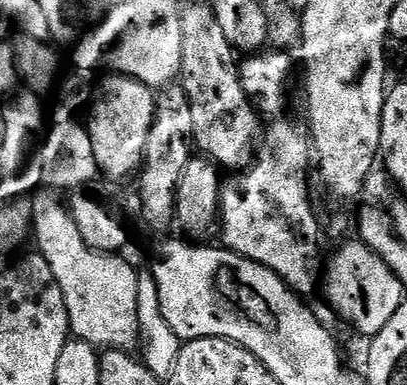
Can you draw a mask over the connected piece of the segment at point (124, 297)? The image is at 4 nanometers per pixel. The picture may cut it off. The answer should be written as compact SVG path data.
M48 187L42 188L40 190L40 192L38 192L36 194L36 196L34 196L34 199L33 199L33 227L31 230L31 237L34 242L37 240L37 245L35 245L36 252L40 253L40 255L43 259L47 259L47 267L49 267L51 269L51 275L55 275L55 283L59 283L59 291L63 291L63 303L67 303L67 315L69 316L69 332L70 332L70 334L72 334L72 336L74 338L76 338L76 340L86 341L86 343L88 343L88 345L94 346L98 350L101 350L101 351L108 351L111 349L117 349L120 351L136 350L138 348L138 345L139 345L139 342L141 339L141 332L139 331L139 283L137 282L138 270L136 268L132 269L132 267L129 266L128 263L124 261L124 259L123 259L124 256L110 255L108 253L97 253L91 247L87 247L87 243L83 243L83 235L79 235L79 227L75 227L75 219L73 218L72 212L70 212L70 210L68 208L66 208L66 206L65 206L65 209L63 206L61 206L60 199L57 198L56 195L53 194L52 191L48 189Z

